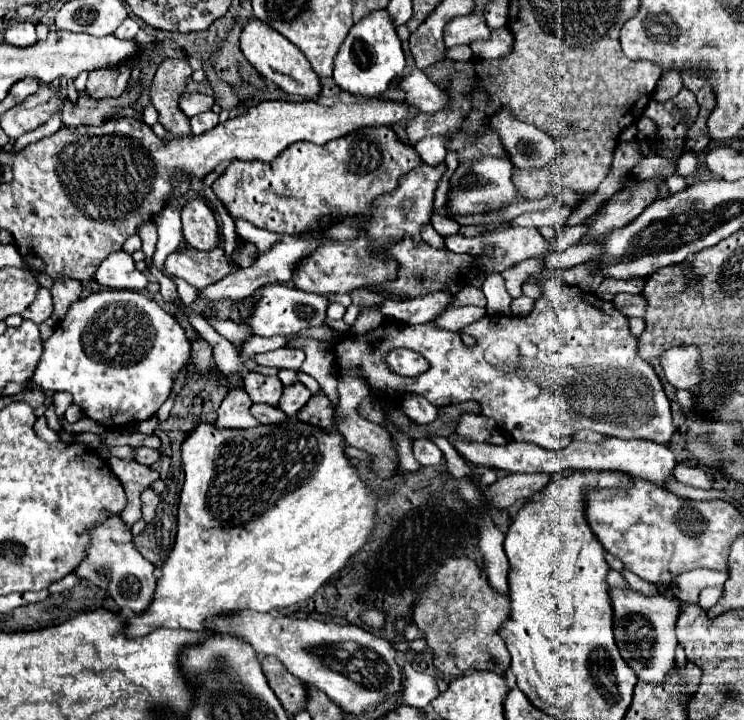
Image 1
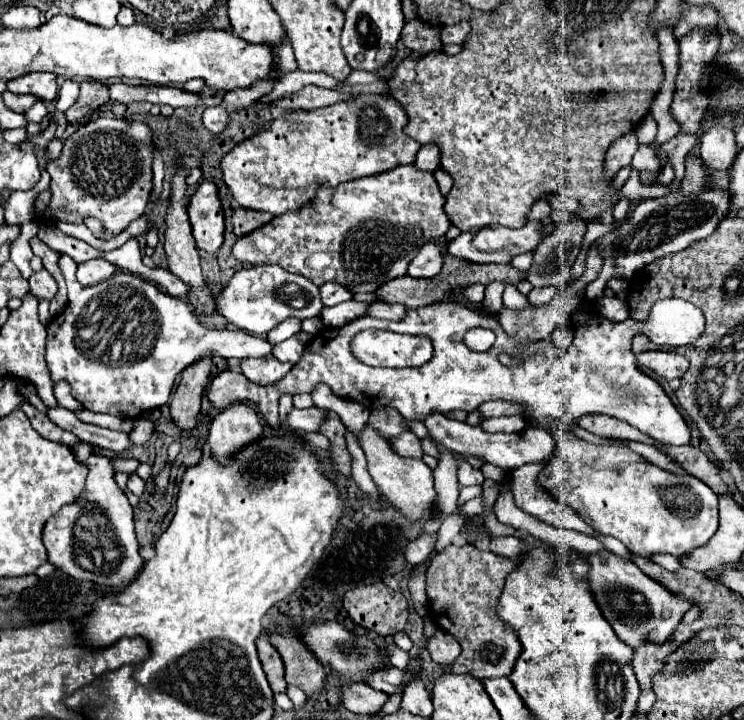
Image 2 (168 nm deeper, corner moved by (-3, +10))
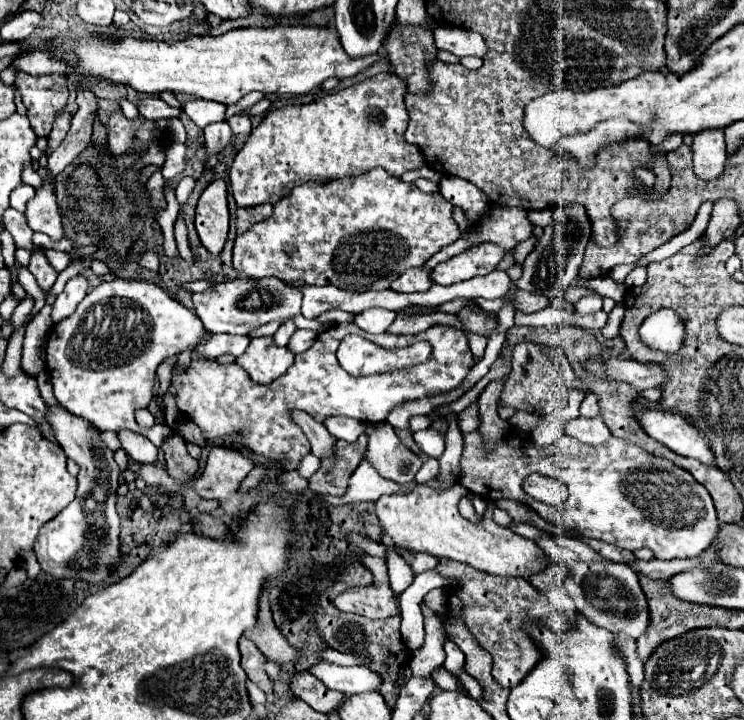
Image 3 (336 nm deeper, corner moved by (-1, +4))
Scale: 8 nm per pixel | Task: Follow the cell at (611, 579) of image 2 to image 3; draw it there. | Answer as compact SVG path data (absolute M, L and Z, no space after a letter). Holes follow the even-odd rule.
M542 536L536 544L544 550L544 554L552 562L560 562L568 568L564 586L572 596L576 610L584 614L592 624L606 628L614 634L620 632L628 634L634 640L638 640L648 630L650 624L648 602L640 588L638 574L630 566L606 560L582 540L568 538L568 536Z

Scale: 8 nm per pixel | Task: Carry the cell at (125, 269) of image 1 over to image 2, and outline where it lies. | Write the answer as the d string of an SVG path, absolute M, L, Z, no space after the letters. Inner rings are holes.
M88 260L84 264L78 264L76 278L82 286L94 286L94 284L114 276L114 272L116 272L116 266L106 260Z

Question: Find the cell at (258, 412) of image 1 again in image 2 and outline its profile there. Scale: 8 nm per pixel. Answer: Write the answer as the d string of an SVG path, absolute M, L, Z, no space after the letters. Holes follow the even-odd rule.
M292 408L292 412L288 414L288 424L294 430L302 430L302 432L318 432L322 422L324 422L324 412L322 408L308 408L308 410L296 410Z

